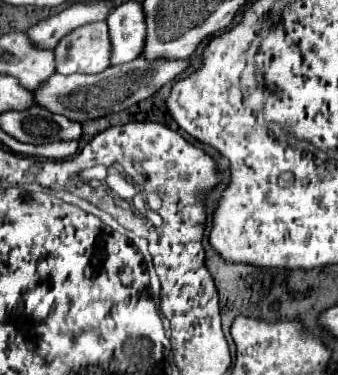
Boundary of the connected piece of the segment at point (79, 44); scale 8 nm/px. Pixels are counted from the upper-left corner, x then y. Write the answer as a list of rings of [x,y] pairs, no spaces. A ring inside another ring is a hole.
[[[92,22],[72,30],[56,44],[54,56],[60,74],[98,74],[106,70],[110,58],[106,22]]]

